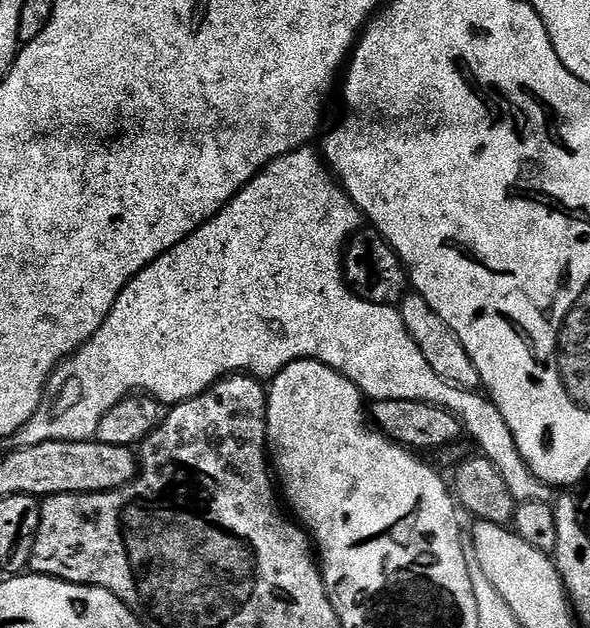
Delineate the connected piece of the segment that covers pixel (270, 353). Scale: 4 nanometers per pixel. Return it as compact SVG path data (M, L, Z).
M306 145L298 151L293 151L291 154L277 159L274 163L270 163L214 219L206 221L200 229L192 231L182 243L177 243L167 253L160 255L151 265L143 268L123 289L123 293L119 293L107 321L103 321L103 325L97 330L95 337L88 339L74 355L69 356L53 372L49 379L49 385L45 388L45 395L41 398L39 409L33 414L31 421L27 421L27 425L17 431L16 446L18 448L42 447L45 443L84 443L92 440L97 434L101 418L112 407L119 405L119 401L129 398L134 393L144 393L162 405L176 405L186 403L187 400L194 399L196 395L203 394L206 389L224 379L226 375L244 373L262 381L269 381L295 361L314 359L335 369L343 377L347 377L360 389L362 396L368 397L370 400L433 403L434 406L449 411L461 422L464 434L470 435L477 442L477 447L481 450L478 452L484 458L489 459L491 465L495 465L495 469L499 469L499 477L503 477L503 482L507 484L507 489L514 501L548 504L554 498L554 488L546 487L539 477L535 477L535 473L531 473L527 461L523 461L523 457L519 453L519 445L515 445L515 437L511 437L511 429L507 429L507 421L503 421L503 413L499 413L499 409L488 394L482 393L480 390L465 391L462 387L452 387L450 383L444 383L435 373L435 369L431 369L431 365L427 365L427 357L423 357L423 353L411 337L407 325L403 325L403 317L396 306L370 303L368 299L363 299L360 295L354 295L350 291L349 284L345 281L343 266L345 249L349 240L357 234L362 226L363 216L357 206L349 200L349 194L337 182L324 158L318 152L316 155L312 151L313 149L312 146Z

